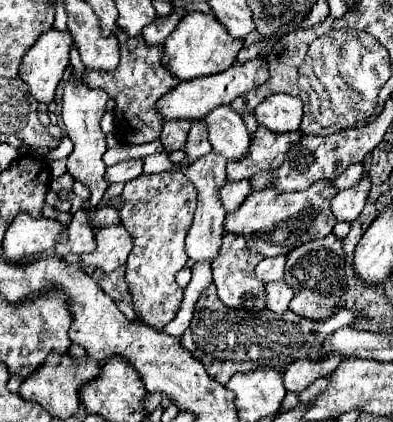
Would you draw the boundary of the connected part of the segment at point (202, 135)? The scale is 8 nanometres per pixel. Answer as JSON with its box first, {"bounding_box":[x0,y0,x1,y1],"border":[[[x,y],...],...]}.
{"bounding_box":[180,120,212,168],"border":[[[200,120],[192,122],[192,128],[188,132],[188,140],[186,140],[186,146],[184,146],[186,160],[180,164],[180,168],[188,168],[192,162],[196,162],[198,158],[202,158],[210,150],[212,148],[210,148],[210,142],[208,142],[206,124],[200,124]]]}

